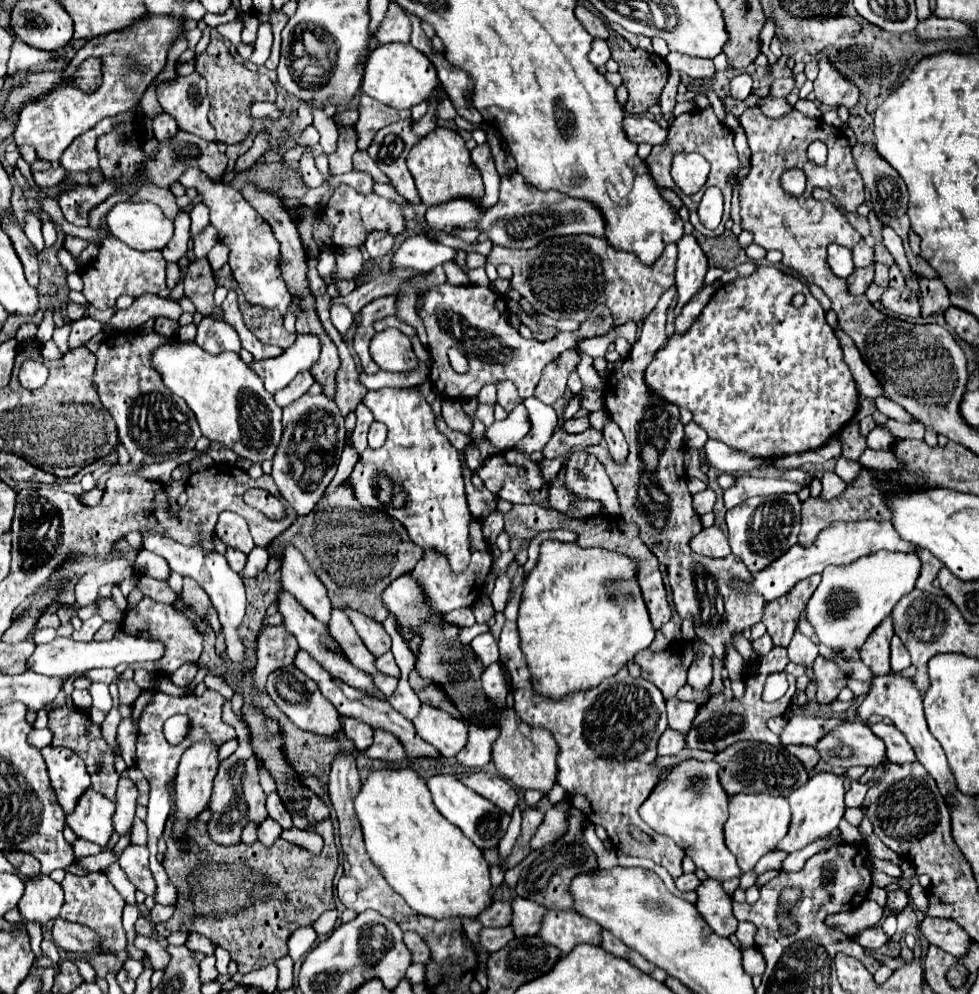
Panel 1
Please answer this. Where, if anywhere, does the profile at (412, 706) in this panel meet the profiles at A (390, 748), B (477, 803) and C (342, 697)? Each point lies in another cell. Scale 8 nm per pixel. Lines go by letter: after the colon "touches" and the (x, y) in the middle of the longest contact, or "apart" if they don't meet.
A: apart
B: apart
C: touches (398, 710)

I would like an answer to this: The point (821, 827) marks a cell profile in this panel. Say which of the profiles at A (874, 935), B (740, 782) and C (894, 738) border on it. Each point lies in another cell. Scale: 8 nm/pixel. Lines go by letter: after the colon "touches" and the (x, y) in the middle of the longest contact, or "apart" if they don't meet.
A: apart
B: touches (800, 786)
C: apart

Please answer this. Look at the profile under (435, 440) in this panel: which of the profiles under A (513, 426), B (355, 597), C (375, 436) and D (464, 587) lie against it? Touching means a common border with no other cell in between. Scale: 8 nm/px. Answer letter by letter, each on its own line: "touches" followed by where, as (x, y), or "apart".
A: apart
B: touches (386, 513)
C: touches (386, 434)
D: touches (448, 562)

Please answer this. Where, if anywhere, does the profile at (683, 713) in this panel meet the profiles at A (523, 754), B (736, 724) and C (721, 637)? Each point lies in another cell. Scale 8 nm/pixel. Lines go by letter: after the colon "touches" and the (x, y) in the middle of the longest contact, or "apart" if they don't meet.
A: apart
B: touches (692, 720)
C: apart

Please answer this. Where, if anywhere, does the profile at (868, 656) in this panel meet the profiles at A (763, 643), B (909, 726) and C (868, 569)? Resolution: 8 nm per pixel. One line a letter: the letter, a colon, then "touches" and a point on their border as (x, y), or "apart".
A: apart
B: touches (882, 674)
C: touches (870, 633)

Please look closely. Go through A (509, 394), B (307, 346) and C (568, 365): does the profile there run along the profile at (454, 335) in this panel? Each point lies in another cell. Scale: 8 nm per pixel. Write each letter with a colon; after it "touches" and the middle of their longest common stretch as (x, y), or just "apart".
A: touches (513, 386)
B: apart
C: touches (548, 364)

